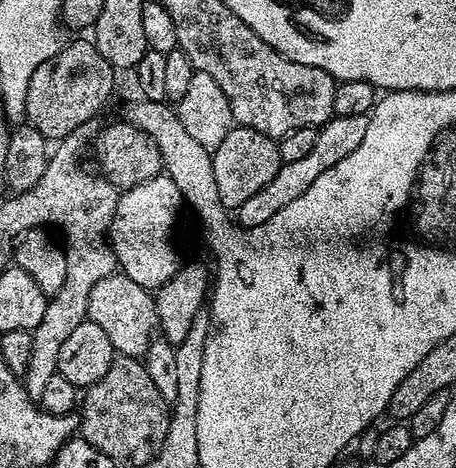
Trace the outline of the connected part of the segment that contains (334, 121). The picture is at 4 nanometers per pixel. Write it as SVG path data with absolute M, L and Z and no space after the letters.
M369 114L331 117L330 121L320 127L316 136L316 144L312 148L312 152L308 152L308 156L302 157L301 160L283 162L281 168L276 172L276 176L272 176L270 183L264 184L264 188L260 188L260 192L256 192L248 200L244 200L244 204L238 206L237 225L265 226L268 220L272 220L272 216L276 216L276 212L280 212L280 208L285 208L286 205L292 204L292 200L304 196L304 192L308 192L308 188L312 188L312 184L323 172L328 172L328 168L332 168L332 164L340 164L340 160L344 160L344 156L356 152L356 148L360 148L360 144L364 144L369 119Z

